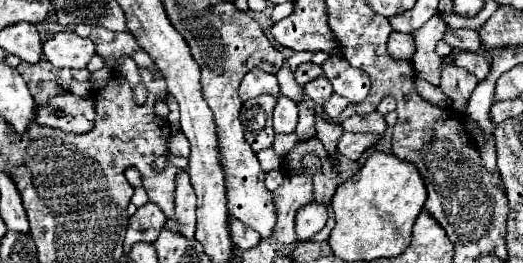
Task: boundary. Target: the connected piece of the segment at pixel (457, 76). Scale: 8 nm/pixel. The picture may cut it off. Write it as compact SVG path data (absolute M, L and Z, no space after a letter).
M447 63L447 65L443 67L443 71L441 71L441 83L443 83L443 85L439 85L439 87L441 87L441 91L451 99L453 109L465 115L467 105L469 105L467 101L469 101L473 89L475 89L477 83L479 83L477 77L473 77L473 75L471 75L469 71L465 71L465 69L455 67L453 63Z

